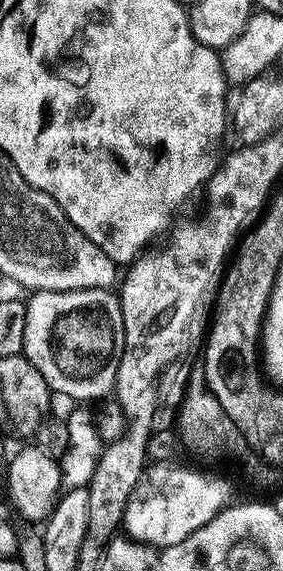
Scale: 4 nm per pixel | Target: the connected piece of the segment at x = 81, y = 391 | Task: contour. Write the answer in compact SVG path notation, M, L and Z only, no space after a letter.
M35 290L25 300L26 316L24 317L24 345L22 346L21 355L34 366L36 373L40 373L40 377L44 377L44 381L51 389L51 392L68 393L76 401L82 401L82 398L102 399L107 394L108 396L114 390L114 380L102 382L100 379L84 384L81 382L73 382L68 379L61 371L60 366L55 366L55 348L52 346L52 336L55 334L58 316L62 311L73 308L79 300L77 292L56 292L56 291L39 291Z

